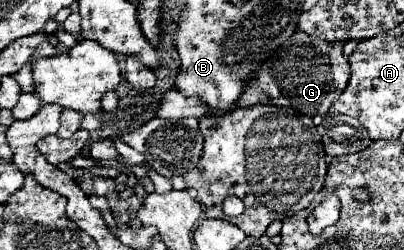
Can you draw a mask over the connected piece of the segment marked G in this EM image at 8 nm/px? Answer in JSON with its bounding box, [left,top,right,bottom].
[238,31,350,115]

